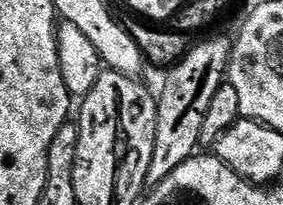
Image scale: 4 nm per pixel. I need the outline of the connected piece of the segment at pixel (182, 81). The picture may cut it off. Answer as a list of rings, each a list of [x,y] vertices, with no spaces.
[[[208,38],[191,47],[184,59],[167,71],[168,79],[164,82],[156,103],[156,139],[154,156],[150,156],[148,186],[162,184],[178,164],[197,153],[202,142],[202,124],[210,108],[214,92],[226,81],[228,58],[232,54],[232,42],[224,38]]]

